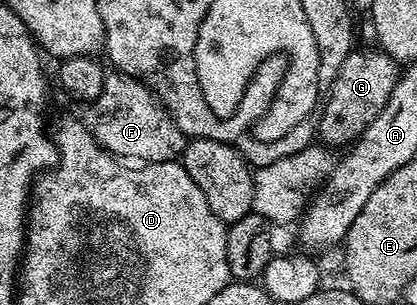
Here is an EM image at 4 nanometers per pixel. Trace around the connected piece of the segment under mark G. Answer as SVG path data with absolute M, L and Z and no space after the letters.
M381 49L373 50L351 50L350 55L340 66L339 72L336 73L330 89L325 92L324 102L316 119L316 135L327 148L335 149L334 147L342 146L345 148L353 144L355 139L359 139L364 129L368 129L368 125L376 121L380 109L388 105L388 97L392 97L392 89L396 89L400 65Z

